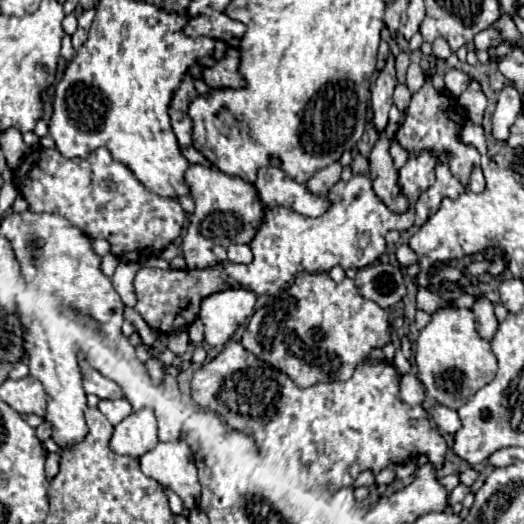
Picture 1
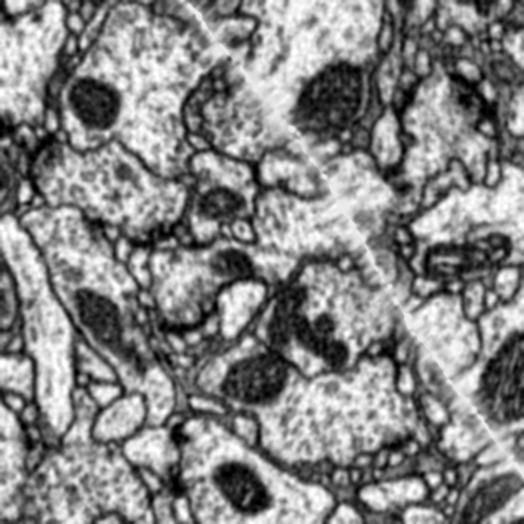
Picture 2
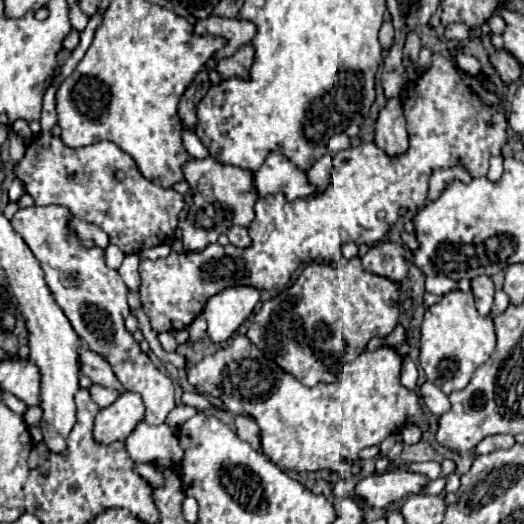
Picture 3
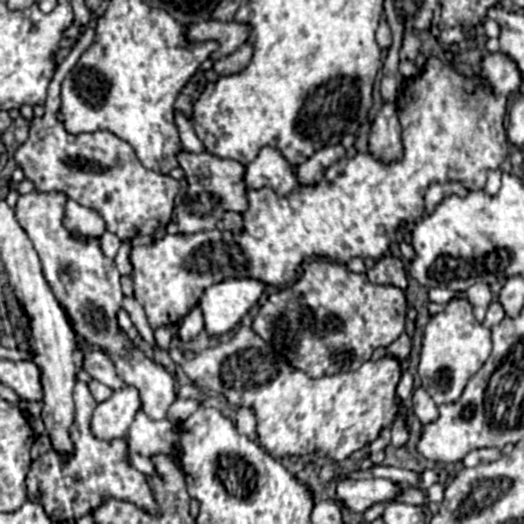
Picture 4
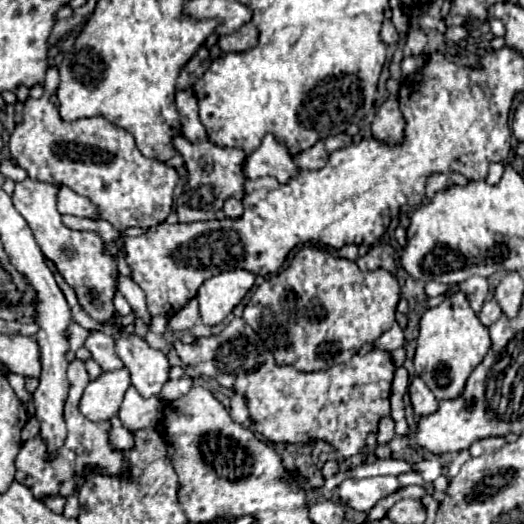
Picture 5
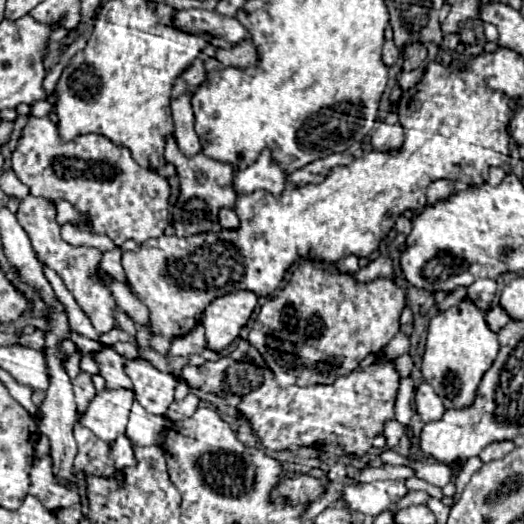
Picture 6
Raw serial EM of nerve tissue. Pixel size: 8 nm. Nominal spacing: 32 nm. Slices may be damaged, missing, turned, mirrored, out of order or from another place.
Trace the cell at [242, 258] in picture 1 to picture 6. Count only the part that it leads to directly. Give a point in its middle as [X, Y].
[229, 220]

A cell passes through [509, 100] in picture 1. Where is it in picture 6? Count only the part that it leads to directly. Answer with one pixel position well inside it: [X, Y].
[523, 127]

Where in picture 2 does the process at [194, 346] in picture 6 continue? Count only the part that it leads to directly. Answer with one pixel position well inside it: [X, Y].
[211, 324]

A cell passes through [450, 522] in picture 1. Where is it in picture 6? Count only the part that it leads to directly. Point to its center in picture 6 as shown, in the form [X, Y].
[415, 518]

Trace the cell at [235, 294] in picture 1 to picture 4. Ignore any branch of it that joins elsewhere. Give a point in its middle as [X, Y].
[224, 304]

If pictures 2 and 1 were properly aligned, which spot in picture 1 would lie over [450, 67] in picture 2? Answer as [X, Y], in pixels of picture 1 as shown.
[438, 77]

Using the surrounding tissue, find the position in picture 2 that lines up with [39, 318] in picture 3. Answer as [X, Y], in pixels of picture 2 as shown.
[37, 309]

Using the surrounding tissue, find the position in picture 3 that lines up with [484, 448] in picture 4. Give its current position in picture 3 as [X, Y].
[497, 434]

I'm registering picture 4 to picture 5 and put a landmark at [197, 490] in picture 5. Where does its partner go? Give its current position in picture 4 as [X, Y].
[209, 510]

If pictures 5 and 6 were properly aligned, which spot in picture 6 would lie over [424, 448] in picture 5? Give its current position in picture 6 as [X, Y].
[434, 455]

